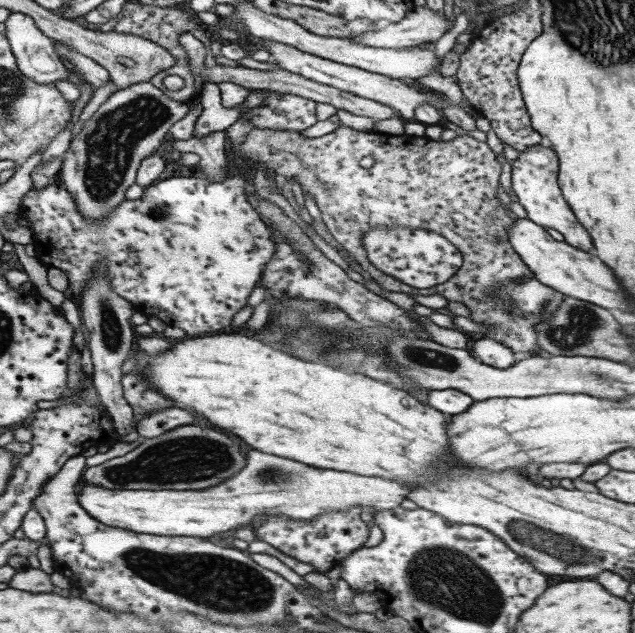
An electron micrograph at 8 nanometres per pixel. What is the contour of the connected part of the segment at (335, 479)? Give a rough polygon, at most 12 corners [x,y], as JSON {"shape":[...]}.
{"shape":[[261,451],[205,489],[112,490],[79,505],[109,527],[208,538],[263,513],[309,520],[411,492]]}

